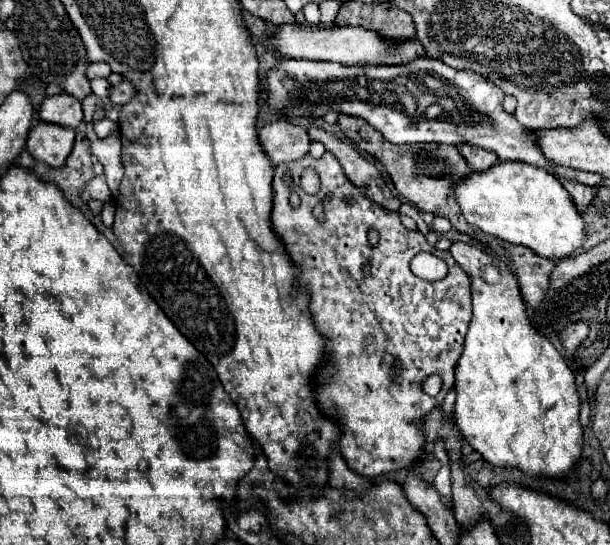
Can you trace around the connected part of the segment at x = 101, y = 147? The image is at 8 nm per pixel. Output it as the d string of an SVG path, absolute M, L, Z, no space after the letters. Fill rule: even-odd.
M87 130L87 138L91 140L93 156L105 166L105 178L113 196L119 194L119 184L123 178L123 164L121 164L121 138L111 134L107 138L97 138L93 130Z

